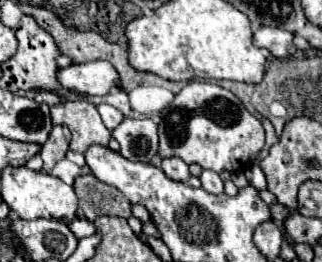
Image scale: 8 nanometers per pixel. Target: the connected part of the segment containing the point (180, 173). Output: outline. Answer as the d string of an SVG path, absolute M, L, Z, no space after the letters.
M172 156L172 158L164 158L160 166L162 166L162 170L166 172L168 178L174 178L174 180L178 180L178 182L186 182L186 180L190 178L188 164L182 162L182 158L176 158L176 156Z

